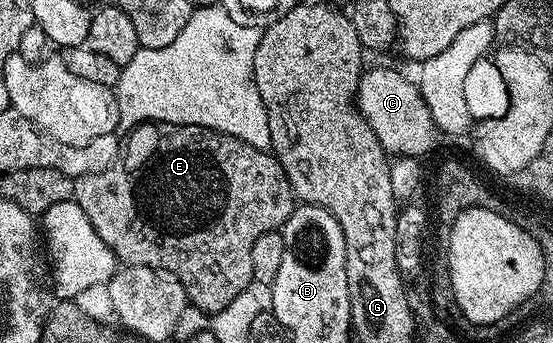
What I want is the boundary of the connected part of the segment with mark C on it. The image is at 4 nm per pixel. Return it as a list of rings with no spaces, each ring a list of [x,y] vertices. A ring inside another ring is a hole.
[[[388,67],[365,70],[358,83],[356,105],[368,119],[373,132],[388,155],[419,158],[434,145],[438,130],[428,112],[417,84]]]

